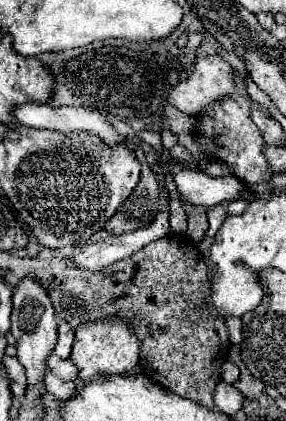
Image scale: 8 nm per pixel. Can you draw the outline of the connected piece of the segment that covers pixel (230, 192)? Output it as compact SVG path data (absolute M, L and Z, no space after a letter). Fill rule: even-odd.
M175 161L167 163L167 169L173 175L177 191L187 201L191 201L193 205L213 209L215 205L221 205L225 201L241 199L243 185L233 175L213 179L213 177L209 177L197 169L195 171L193 169L181 169Z

